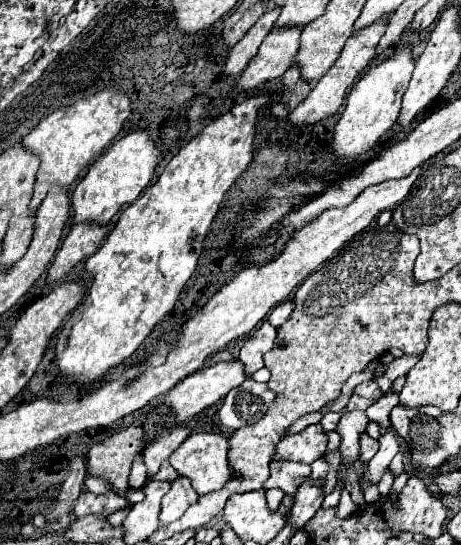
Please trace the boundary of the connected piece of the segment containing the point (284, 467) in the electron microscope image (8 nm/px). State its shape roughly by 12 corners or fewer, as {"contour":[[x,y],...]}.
{"contour":[[273,461],[265,489],[279,487],[287,495],[299,489],[299,479],[311,465]]}

